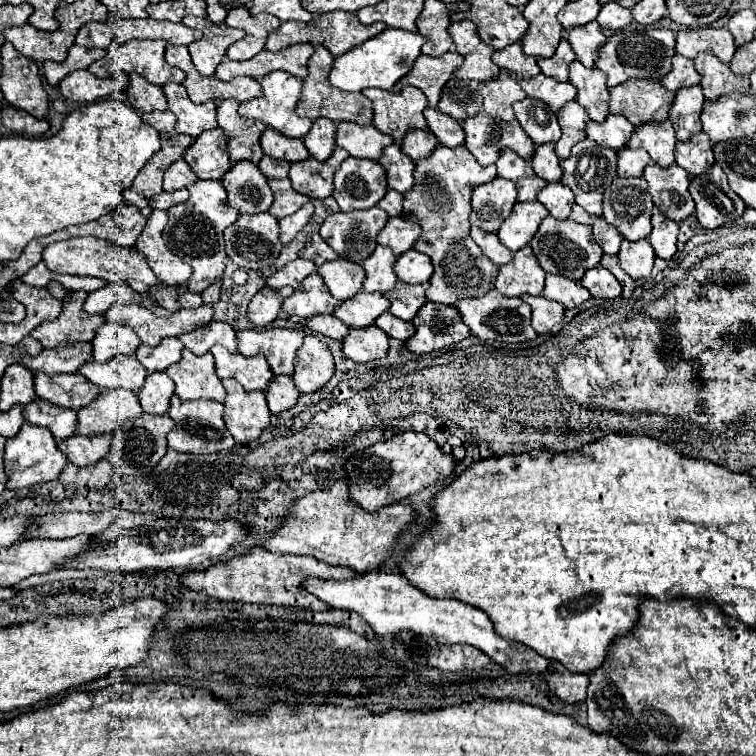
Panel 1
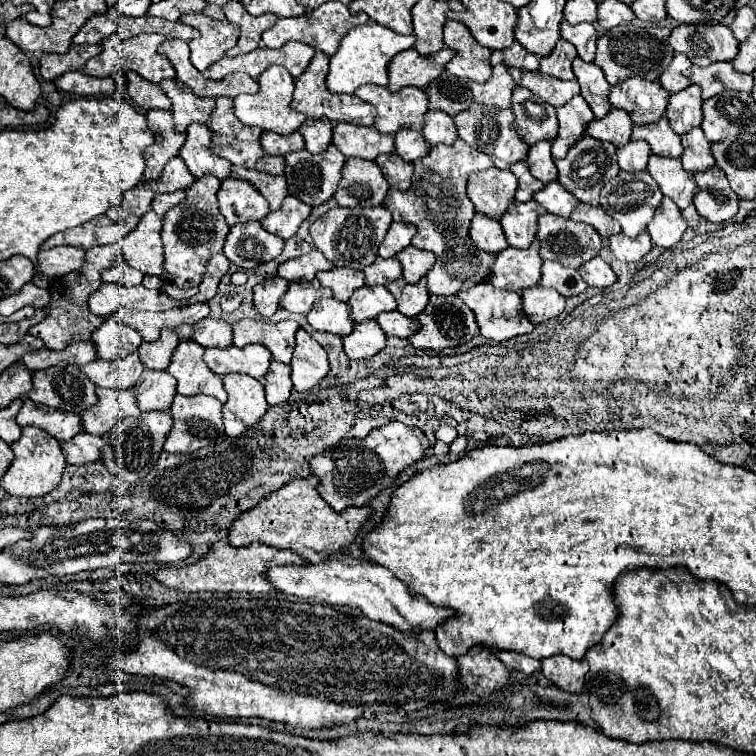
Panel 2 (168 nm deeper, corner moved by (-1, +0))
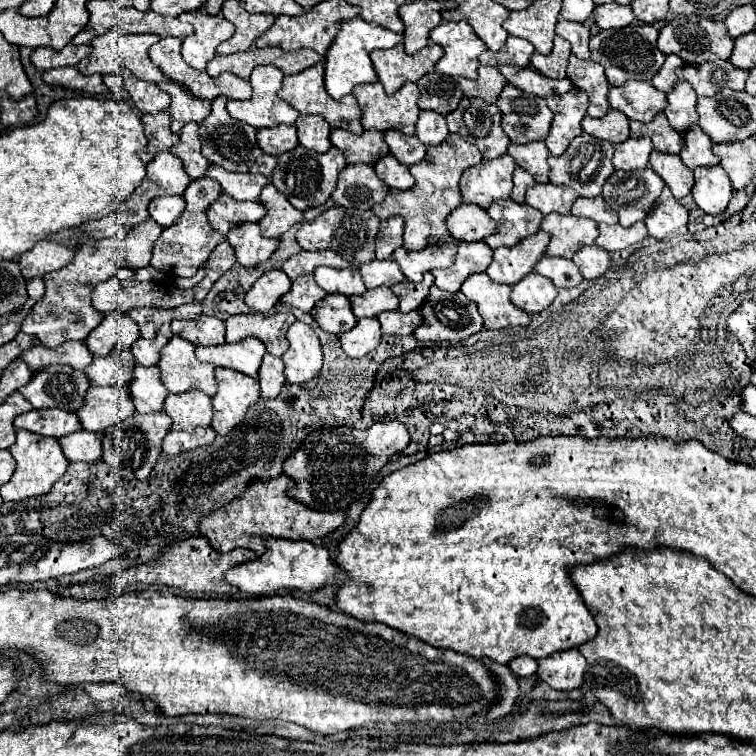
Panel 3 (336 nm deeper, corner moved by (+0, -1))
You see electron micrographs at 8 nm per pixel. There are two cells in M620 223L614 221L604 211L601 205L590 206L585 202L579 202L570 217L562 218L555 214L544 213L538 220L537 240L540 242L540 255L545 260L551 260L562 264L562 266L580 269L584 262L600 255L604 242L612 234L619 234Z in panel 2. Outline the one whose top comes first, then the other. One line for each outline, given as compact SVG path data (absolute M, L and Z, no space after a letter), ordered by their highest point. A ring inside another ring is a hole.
M579 202L569 218L577 223L594 226L594 229L602 236L604 242L610 235L619 234L621 231L620 223L614 221L614 218L609 216L601 205L594 207L590 206L590 204L585 204L585 202Z
M544 213L538 220L537 240L540 242L540 255L545 260L551 260L562 266L580 269L584 262L600 255L604 241L594 226L577 223L569 217L562 218L555 214Z

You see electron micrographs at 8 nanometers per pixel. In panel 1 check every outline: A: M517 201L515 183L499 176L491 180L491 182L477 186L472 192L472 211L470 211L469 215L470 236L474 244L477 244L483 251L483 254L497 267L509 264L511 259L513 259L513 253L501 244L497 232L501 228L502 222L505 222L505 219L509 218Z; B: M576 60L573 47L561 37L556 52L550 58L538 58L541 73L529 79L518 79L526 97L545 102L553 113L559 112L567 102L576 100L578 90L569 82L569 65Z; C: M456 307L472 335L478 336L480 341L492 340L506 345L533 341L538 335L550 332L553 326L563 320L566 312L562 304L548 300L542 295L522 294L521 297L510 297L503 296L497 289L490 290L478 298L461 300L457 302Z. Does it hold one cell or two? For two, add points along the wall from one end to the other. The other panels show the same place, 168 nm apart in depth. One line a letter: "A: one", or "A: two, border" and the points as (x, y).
A: two, border (470, 226), (476, 225), (481, 229), (496, 233)
B: two, border (541, 73), (557, 81), (568, 81)
C: two, border (520, 298), (529, 306), (531, 310), (531, 327), (538, 334)

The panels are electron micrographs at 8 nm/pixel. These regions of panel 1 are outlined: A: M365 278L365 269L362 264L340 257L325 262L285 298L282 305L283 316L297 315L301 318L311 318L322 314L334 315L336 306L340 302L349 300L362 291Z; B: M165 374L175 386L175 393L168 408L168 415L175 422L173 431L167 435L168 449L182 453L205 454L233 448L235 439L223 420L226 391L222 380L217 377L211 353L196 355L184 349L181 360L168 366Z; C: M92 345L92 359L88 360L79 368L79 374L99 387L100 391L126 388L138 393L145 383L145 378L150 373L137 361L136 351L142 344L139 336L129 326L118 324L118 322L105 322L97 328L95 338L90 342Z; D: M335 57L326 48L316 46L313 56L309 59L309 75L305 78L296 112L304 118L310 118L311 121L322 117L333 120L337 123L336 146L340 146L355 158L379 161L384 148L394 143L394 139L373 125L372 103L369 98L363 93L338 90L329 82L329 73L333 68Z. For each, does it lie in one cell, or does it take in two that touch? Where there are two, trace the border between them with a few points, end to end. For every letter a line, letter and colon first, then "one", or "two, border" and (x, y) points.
A: two, border (317, 270), (328, 291), (340, 301)
B: two, border (174, 395), (176, 394), (185, 400), (204, 398), (215, 399), (223, 403)
C: two, border (135, 355), (119, 354), (101, 362), (91, 359)
D: two, border (372, 123), (361, 125), (355, 121), (345, 120), (337, 124)

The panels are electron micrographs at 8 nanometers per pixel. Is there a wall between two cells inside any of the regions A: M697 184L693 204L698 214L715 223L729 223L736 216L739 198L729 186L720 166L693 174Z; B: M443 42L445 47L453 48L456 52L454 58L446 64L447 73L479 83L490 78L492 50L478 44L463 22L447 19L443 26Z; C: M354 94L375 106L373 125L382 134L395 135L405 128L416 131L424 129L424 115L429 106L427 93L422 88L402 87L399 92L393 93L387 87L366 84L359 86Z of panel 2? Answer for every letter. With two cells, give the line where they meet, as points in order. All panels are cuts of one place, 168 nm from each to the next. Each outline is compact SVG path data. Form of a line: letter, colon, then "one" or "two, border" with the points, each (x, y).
A: one
B: one
C: one

